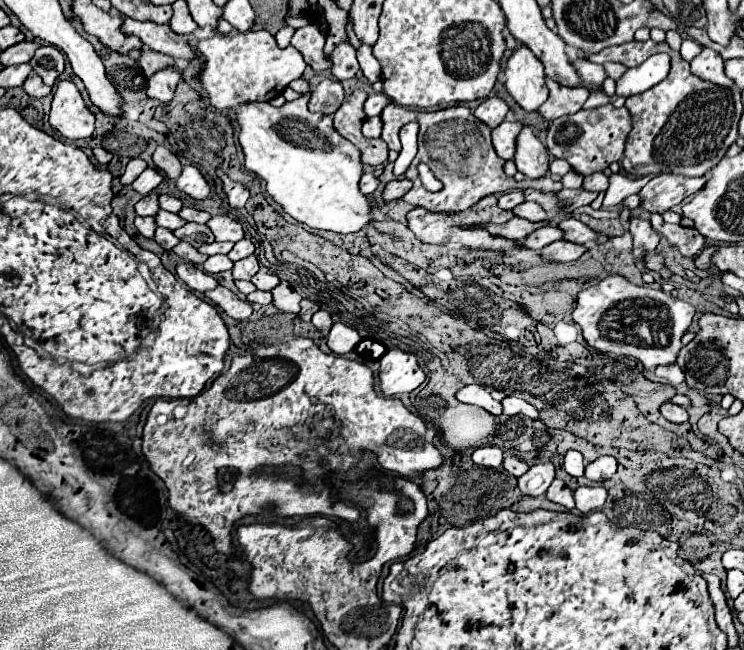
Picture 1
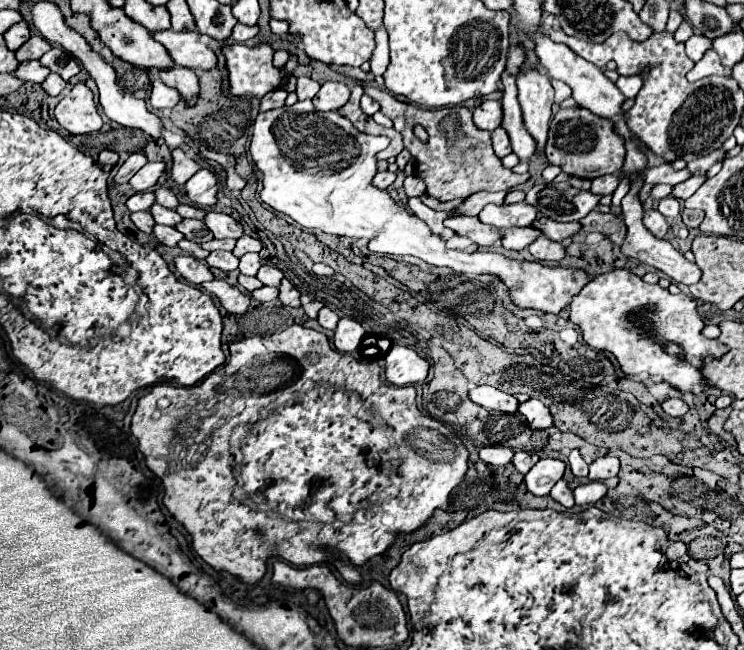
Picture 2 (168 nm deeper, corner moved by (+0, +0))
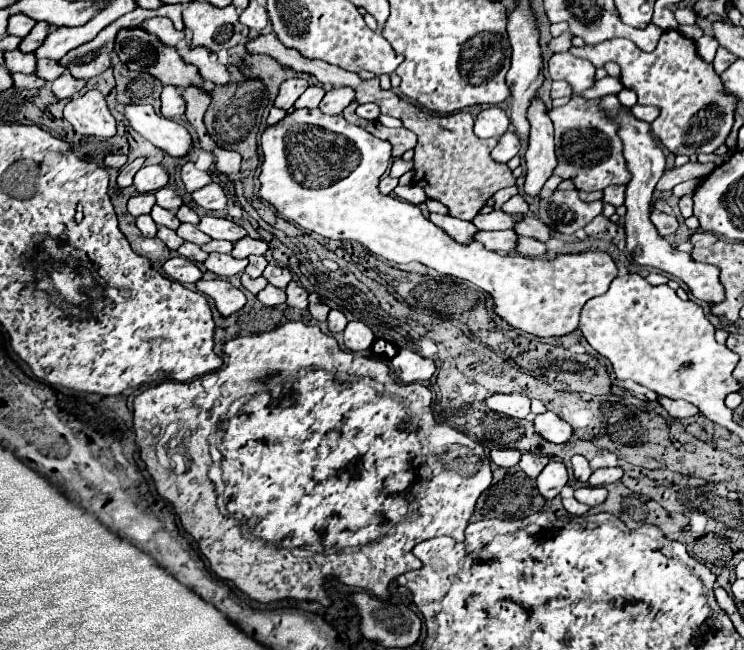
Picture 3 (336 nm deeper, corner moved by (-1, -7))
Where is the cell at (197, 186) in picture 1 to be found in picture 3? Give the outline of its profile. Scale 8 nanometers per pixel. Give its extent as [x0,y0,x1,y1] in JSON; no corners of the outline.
[192,184,226,212]

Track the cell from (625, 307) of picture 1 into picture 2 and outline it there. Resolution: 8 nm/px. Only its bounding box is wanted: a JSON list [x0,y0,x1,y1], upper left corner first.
[571,269,727,393]

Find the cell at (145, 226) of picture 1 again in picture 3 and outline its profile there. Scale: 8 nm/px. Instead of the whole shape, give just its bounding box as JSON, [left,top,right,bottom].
[136,214,158,238]

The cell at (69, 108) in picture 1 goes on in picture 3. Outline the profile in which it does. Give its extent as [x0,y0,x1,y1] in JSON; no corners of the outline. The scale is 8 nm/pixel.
[64,90,116,138]

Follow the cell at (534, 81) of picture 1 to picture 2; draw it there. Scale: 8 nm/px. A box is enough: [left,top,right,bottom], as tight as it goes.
[517,69,553,153]

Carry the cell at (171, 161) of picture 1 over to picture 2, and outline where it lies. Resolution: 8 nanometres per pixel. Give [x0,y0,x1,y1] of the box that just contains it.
[171,149,201,183]

